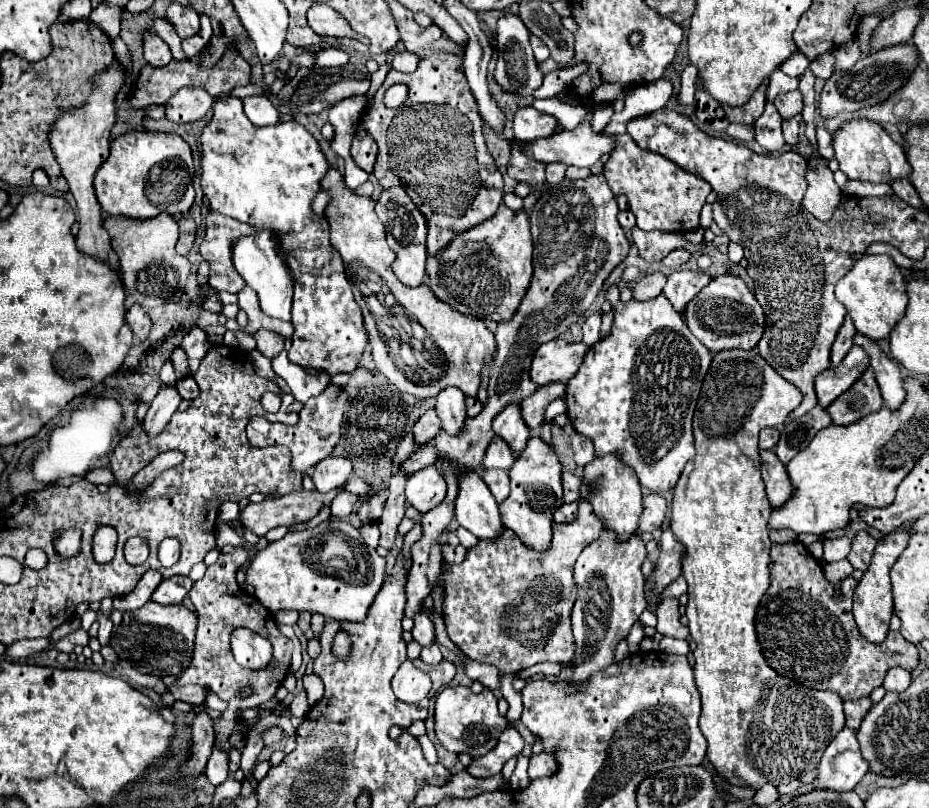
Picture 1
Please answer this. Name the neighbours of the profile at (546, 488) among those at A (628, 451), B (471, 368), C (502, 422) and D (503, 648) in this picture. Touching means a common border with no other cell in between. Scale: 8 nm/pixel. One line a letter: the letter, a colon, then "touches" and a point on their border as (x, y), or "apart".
A: apart
B: apart
C: touches (526, 445)
D: touches (525, 544)

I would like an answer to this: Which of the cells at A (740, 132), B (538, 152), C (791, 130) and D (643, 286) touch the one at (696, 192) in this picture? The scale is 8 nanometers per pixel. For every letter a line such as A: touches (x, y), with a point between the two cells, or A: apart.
A: apart
B: touches (614, 146)
C: apart
D: apart

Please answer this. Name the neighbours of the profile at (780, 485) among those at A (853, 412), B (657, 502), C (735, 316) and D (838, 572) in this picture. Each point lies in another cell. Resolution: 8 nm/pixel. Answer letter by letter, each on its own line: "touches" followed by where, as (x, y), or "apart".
A: apart
B: apart
C: apart
D: apart

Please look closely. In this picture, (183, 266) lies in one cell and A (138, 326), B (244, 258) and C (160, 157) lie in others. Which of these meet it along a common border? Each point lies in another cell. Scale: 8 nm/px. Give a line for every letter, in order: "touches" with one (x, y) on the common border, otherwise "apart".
A: touches (140, 306)
B: apart
C: touches (145, 218)

